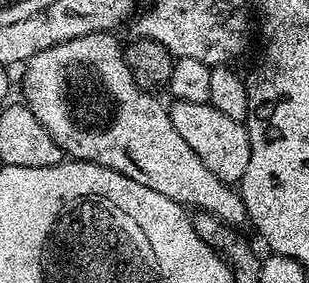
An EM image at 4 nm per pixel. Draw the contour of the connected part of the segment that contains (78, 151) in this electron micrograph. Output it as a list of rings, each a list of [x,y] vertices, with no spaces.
[[[110,32],[85,34],[36,52],[21,71],[21,97],[25,106],[36,120],[40,120],[40,124],[44,124],[48,136],[60,144],[63,155],[112,168],[128,176],[128,180],[136,180],[136,184],[144,184],[144,188],[152,188],[152,192],[160,192],[160,196],[168,196],[168,200],[179,202],[184,208],[195,206],[195,211],[211,214],[231,228],[245,227],[248,219],[241,193],[204,168],[200,156],[196,156],[196,152],[192,152],[180,137],[180,132],[172,128],[169,109],[161,106],[153,93],[140,89],[136,84],[126,63],[123,43],[118,43],[113,37],[115,35]]]

